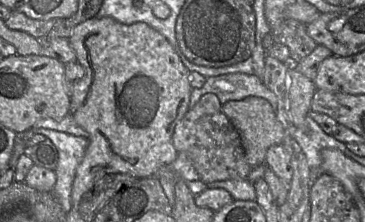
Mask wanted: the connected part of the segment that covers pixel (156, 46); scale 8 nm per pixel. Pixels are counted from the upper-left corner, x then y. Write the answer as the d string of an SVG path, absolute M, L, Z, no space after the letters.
M94 17L78 24L69 37L70 45L76 53L77 62L85 69L83 78L71 85L71 114L76 123L89 133L89 144L84 157L77 167L71 190L71 206L78 206L82 196L93 189L97 179L104 174L121 173L135 178L156 176L162 166L170 165L177 157L178 152L172 143L172 136L177 123L184 117L189 109L192 86L190 83L191 72L183 64L177 52L169 41L154 28L144 22L131 25L122 24L111 17Z

